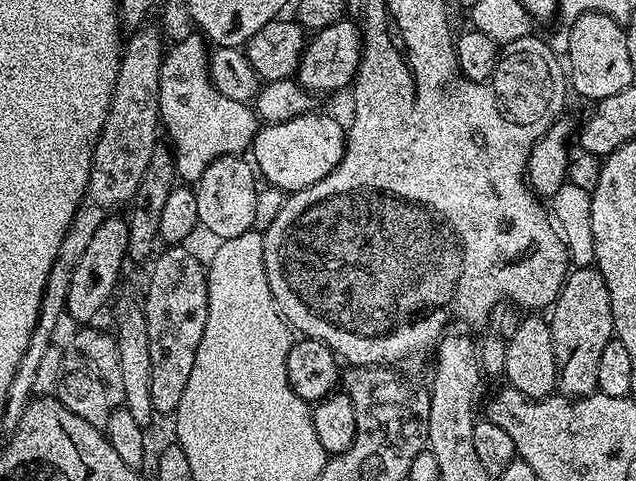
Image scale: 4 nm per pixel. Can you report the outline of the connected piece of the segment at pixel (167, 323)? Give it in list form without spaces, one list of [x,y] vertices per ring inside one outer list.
[[[182,244],[169,245],[155,257],[142,302],[152,366],[150,396],[155,413],[160,416],[173,415],[178,408],[207,324],[207,271],[185,248]]]

